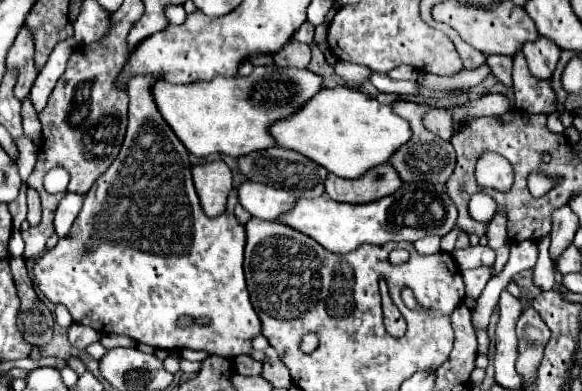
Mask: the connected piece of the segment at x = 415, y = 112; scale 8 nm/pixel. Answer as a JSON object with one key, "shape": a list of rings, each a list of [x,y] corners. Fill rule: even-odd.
{"shape":[[[396,101],[396,103],[392,103],[392,109],[398,115],[402,115],[404,119],[410,121],[410,127],[412,127],[412,133],[414,133],[412,141],[406,143],[406,147],[398,149],[398,153],[394,153],[394,159],[390,159],[390,163],[396,167],[402,181],[424,179],[424,181],[432,181],[432,183],[446,183],[448,177],[454,171],[456,153],[454,153],[454,147],[450,145],[450,141],[442,141],[434,133],[426,131],[426,127],[422,127],[422,115],[426,111],[430,111],[430,107],[418,105],[418,103],[412,103],[412,101]]]}

